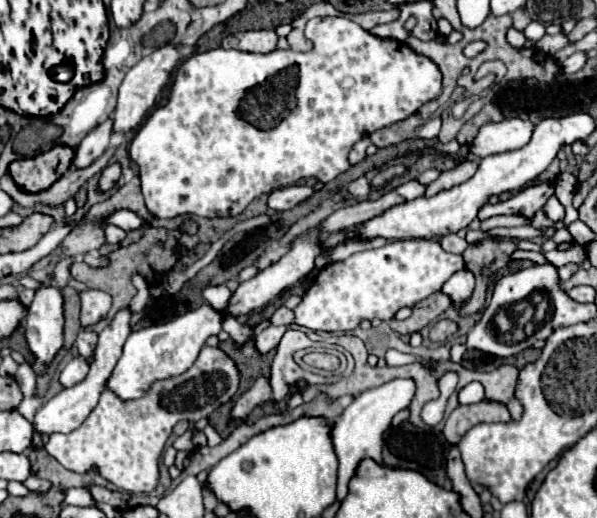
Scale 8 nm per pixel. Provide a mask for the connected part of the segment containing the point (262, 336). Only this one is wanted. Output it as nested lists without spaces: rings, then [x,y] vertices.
[[[269,326],[269,328],[265,328],[263,332],[259,332],[257,338],[255,338],[257,352],[267,354],[269,350],[273,350],[273,348],[279,344],[279,340],[283,338],[285,332],[287,332],[287,326]]]

